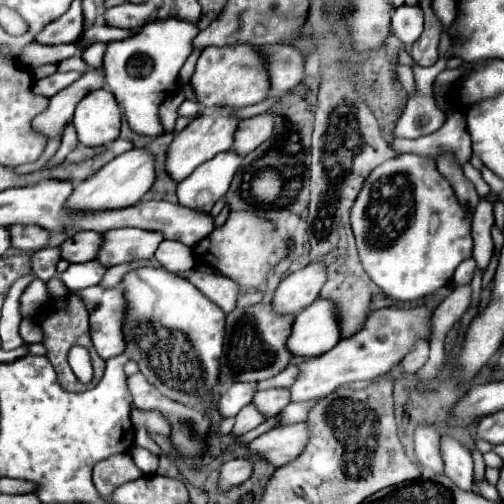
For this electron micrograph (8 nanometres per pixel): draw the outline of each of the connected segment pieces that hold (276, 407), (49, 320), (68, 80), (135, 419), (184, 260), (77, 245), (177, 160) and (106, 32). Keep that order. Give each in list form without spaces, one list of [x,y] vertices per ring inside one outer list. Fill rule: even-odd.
[[[286,388],[256,392],[254,400],[252,400],[252,404],[256,406],[256,410],[260,414],[264,414],[264,418],[276,416],[288,402],[290,402],[290,392]]]
[[[70,294],[68,302],[66,302],[66,308],[64,308],[64,310],[54,310],[54,312],[50,312],[44,320],[40,320],[40,328],[44,330],[44,342],[42,342],[42,344],[46,346],[46,358],[52,362],[52,366],[54,366],[54,370],[56,370],[56,374],[58,374],[60,386],[62,386],[64,390],[68,390],[68,392],[84,392],[84,390],[88,390],[88,388],[94,388],[94,386],[100,382],[102,374],[104,374],[104,360],[96,354],[96,350],[94,350],[94,346],[92,346],[92,340],[90,340],[90,334],[88,334],[88,308],[86,308],[84,300],[82,300],[80,296],[76,296],[76,294]],[[78,340],[86,340],[86,348],[88,348],[88,352],[90,352],[92,366],[94,366],[94,378],[92,378],[92,382],[86,384],[86,386],[78,382],[78,378],[74,376],[72,368],[68,366],[68,358],[66,358],[70,346],[74,346]]]
[[[56,72],[52,76],[40,78],[34,82],[34,92],[44,94],[44,96],[54,96],[56,92],[60,92],[62,88],[70,86],[74,80],[78,80],[82,74],[80,72]]]
[[[132,410],[132,424],[136,428],[146,428],[150,434],[162,434],[162,436],[170,436],[170,422],[166,422],[166,418],[162,418],[162,414],[158,414],[158,410]]]
[[[164,240],[156,250],[156,260],[170,272],[186,272],[194,268],[192,248],[184,246],[182,242]]]
[[[92,230],[72,234],[70,238],[66,238],[58,246],[60,258],[68,260],[68,262],[88,262],[98,252],[100,242],[102,242],[102,236],[98,232],[92,232]]]
[[[212,108],[212,110],[204,112],[200,118],[192,120],[180,134],[174,136],[174,140],[166,152],[166,172],[174,182],[184,180],[202,162],[206,162],[206,160],[214,158],[216,154],[232,148],[232,134],[238,126],[238,120],[232,118],[230,112],[232,110],[226,110],[226,108]]]
[[[92,26],[88,28],[82,38],[80,38],[80,46],[84,48],[88,42],[110,42],[110,40],[126,40],[132,38],[134,34],[130,30],[122,30],[122,28],[112,28],[112,26]]]

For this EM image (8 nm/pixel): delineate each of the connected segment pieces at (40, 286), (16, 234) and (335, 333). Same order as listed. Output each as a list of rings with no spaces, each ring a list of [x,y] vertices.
[[[34,278],[26,290],[20,296],[20,314],[22,318],[30,318],[34,316],[44,304],[48,302],[48,292],[46,292],[46,284],[38,278]]]
[[[8,226],[10,242],[20,250],[40,250],[48,242],[48,230],[42,226]]]
[[[316,300],[296,316],[286,346],[296,358],[312,358],[332,350],[338,340],[340,328],[332,302]]]

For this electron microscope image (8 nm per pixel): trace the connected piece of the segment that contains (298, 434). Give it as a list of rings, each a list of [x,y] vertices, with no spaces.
[[[292,424],[292,426],[278,426],[270,432],[258,436],[248,444],[248,450],[254,458],[266,460],[274,468],[288,464],[294,460],[308,442],[308,428],[306,424]]]

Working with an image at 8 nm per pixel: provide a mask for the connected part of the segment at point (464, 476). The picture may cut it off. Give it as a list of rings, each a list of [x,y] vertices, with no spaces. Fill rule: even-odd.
[[[442,438],[442,458],[444,458],[444,474],[460,490],[470,492],[472,490],[472,456],[470,456],[470,452],[454,438]]]

